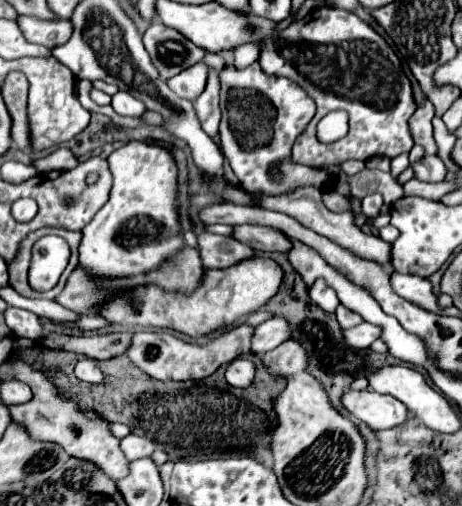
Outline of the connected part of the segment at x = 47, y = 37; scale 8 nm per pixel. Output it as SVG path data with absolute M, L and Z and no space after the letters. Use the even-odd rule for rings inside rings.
M20 16L18 26L28 42L42 44L46 48L56 48L64 44L72 34L72 24L68 20L46 22L46 20L30 18L30 16Z

